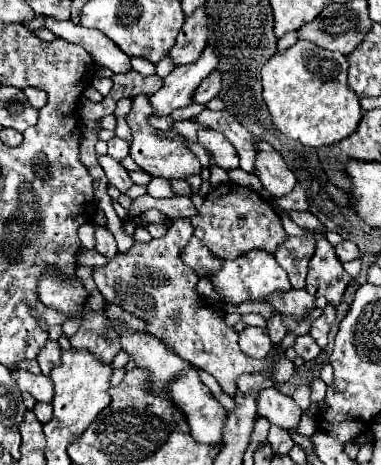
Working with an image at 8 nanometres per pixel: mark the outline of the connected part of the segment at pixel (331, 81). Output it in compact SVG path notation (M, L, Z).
M298 40L284 54L274 54L262 68L262 98L270 110L274 126L304 146L330 146L350 136L362 118L358 96L346 84L348 60L338 52L330 52Z

